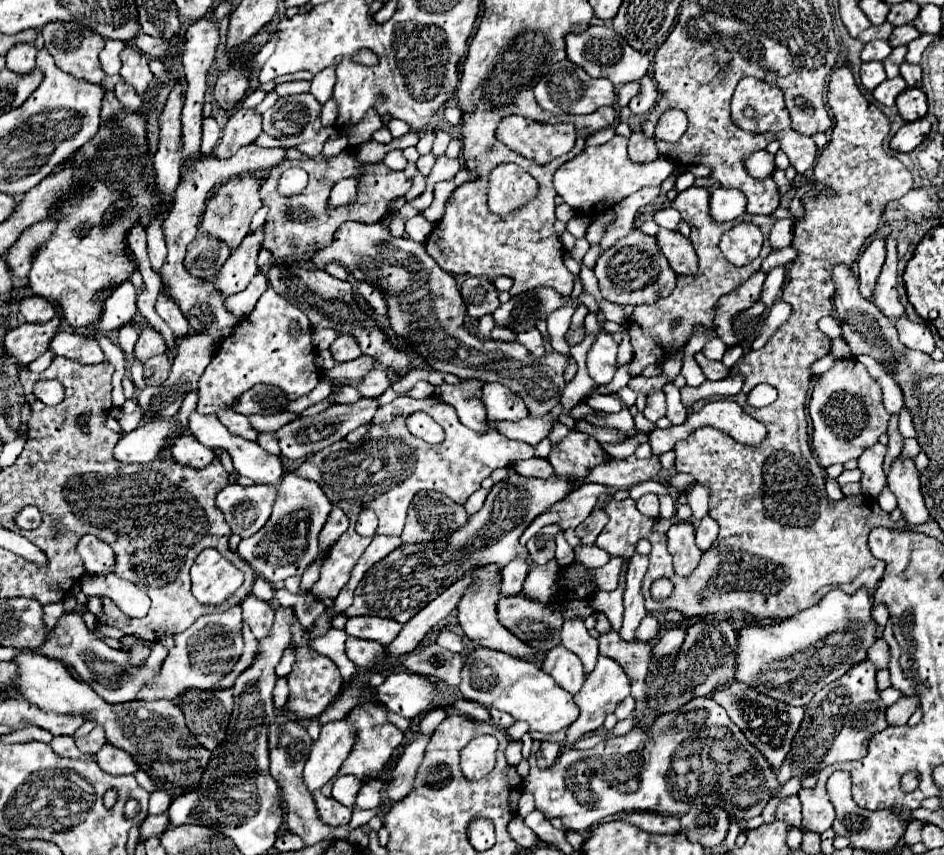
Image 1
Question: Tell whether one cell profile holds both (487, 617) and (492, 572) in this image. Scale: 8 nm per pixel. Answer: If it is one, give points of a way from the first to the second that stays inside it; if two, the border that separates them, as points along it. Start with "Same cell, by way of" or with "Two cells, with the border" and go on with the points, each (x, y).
Same cell, by way of (484, 594)

